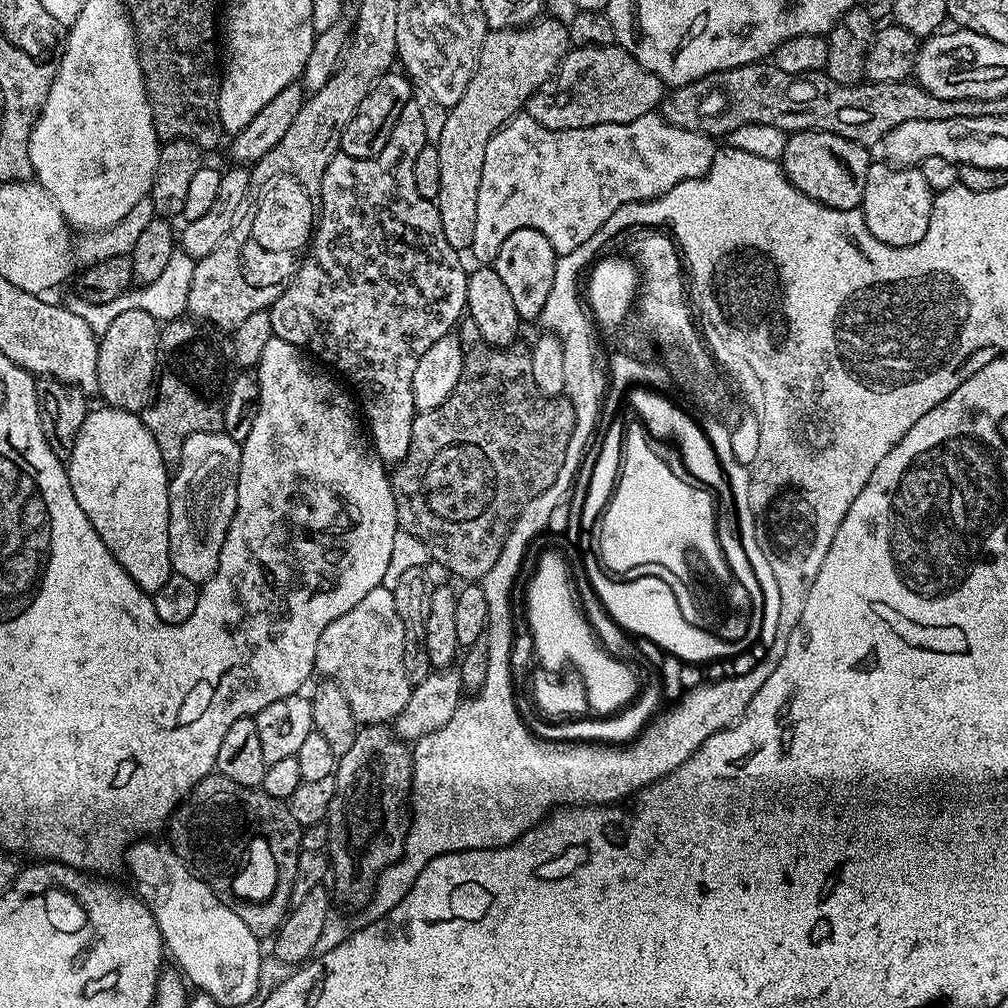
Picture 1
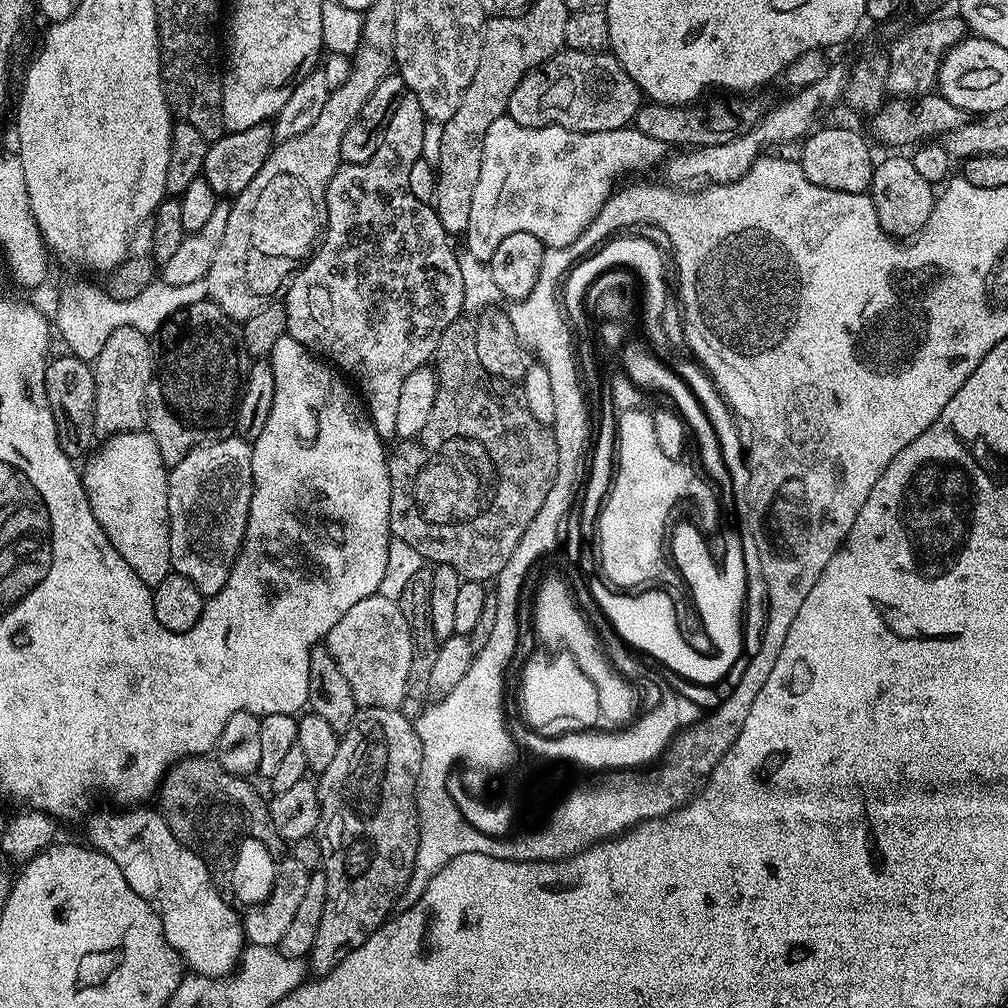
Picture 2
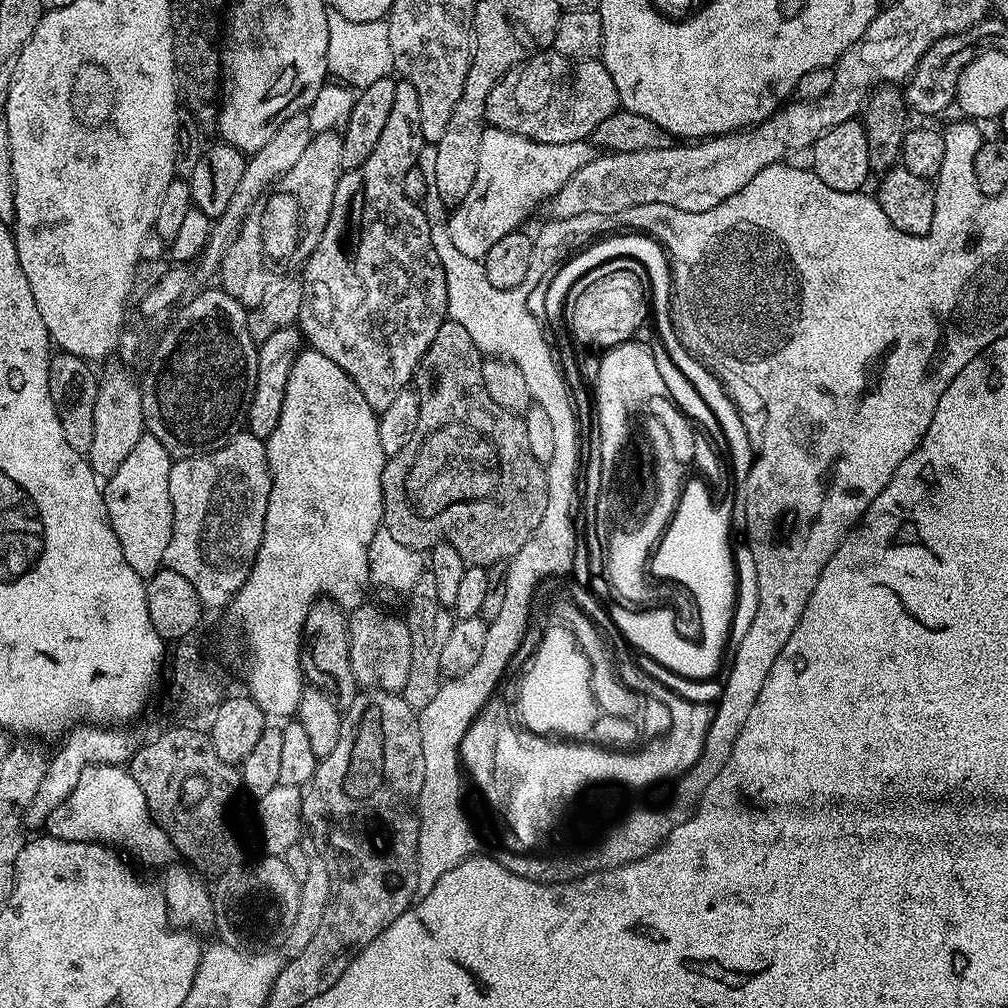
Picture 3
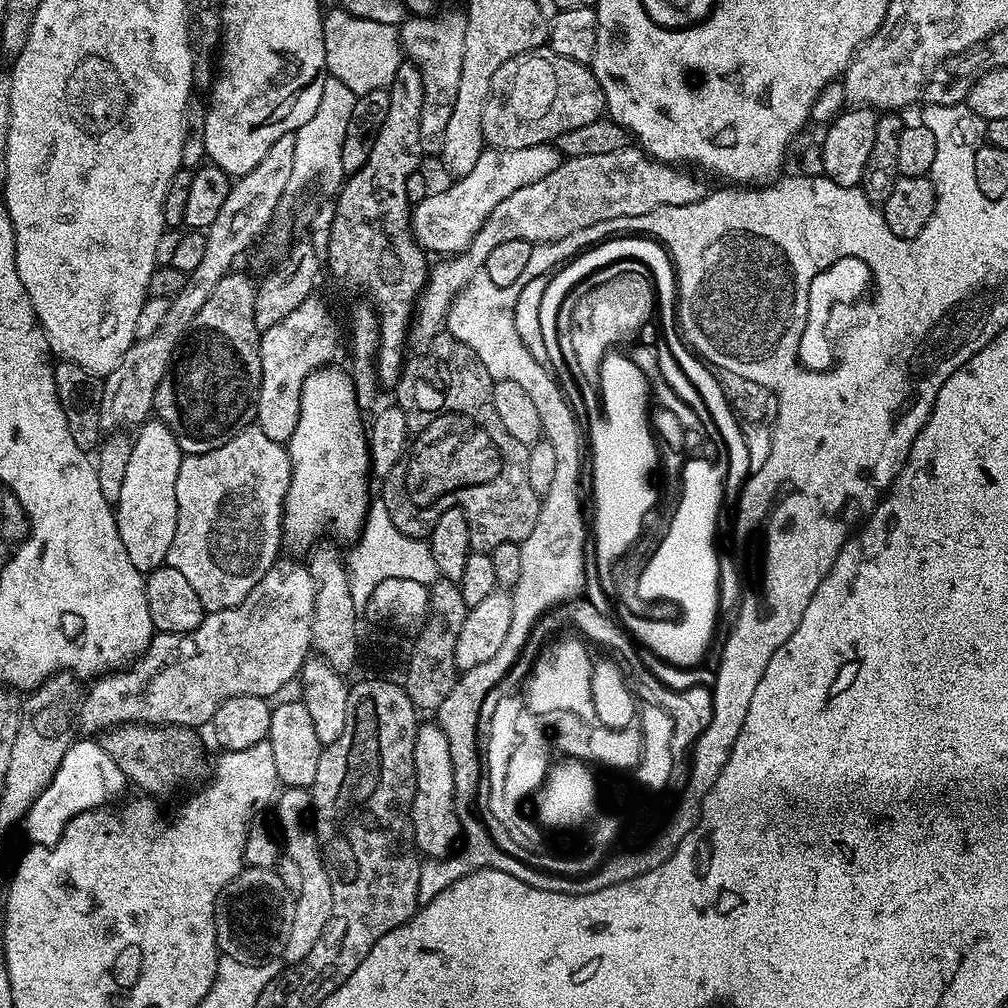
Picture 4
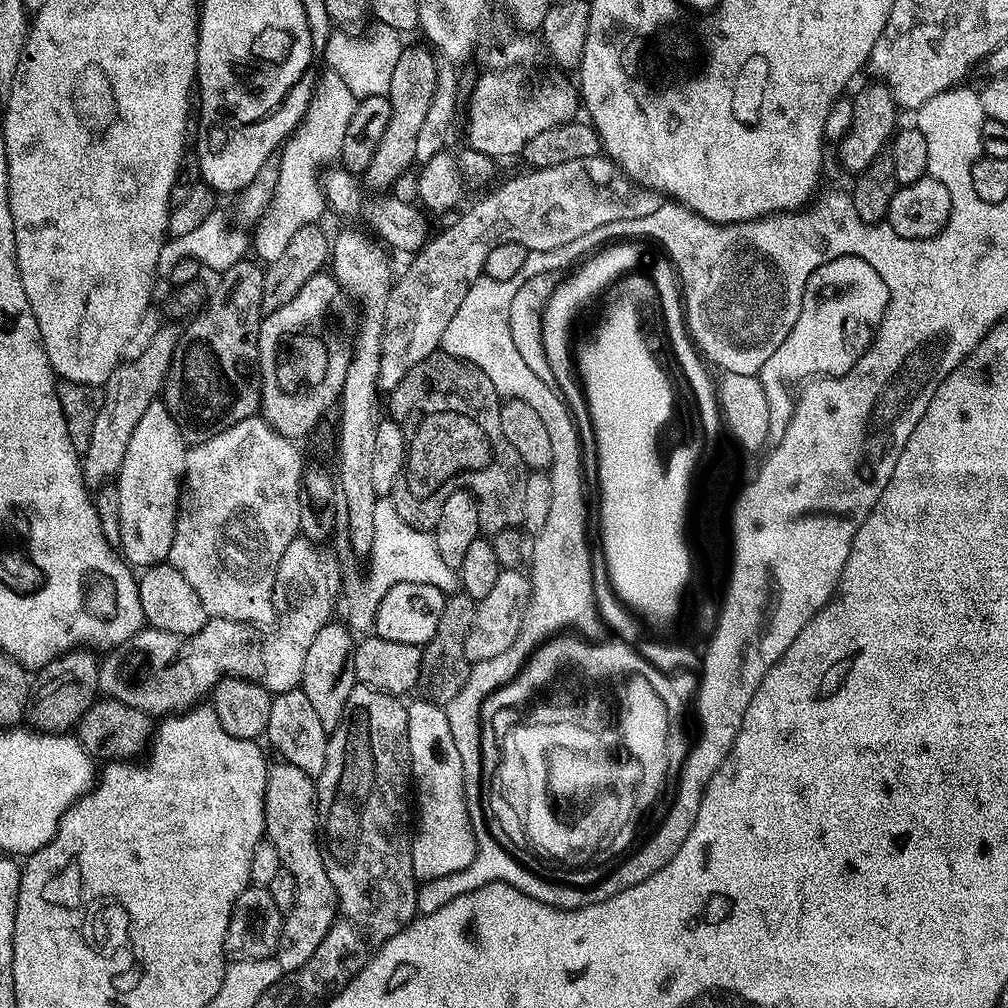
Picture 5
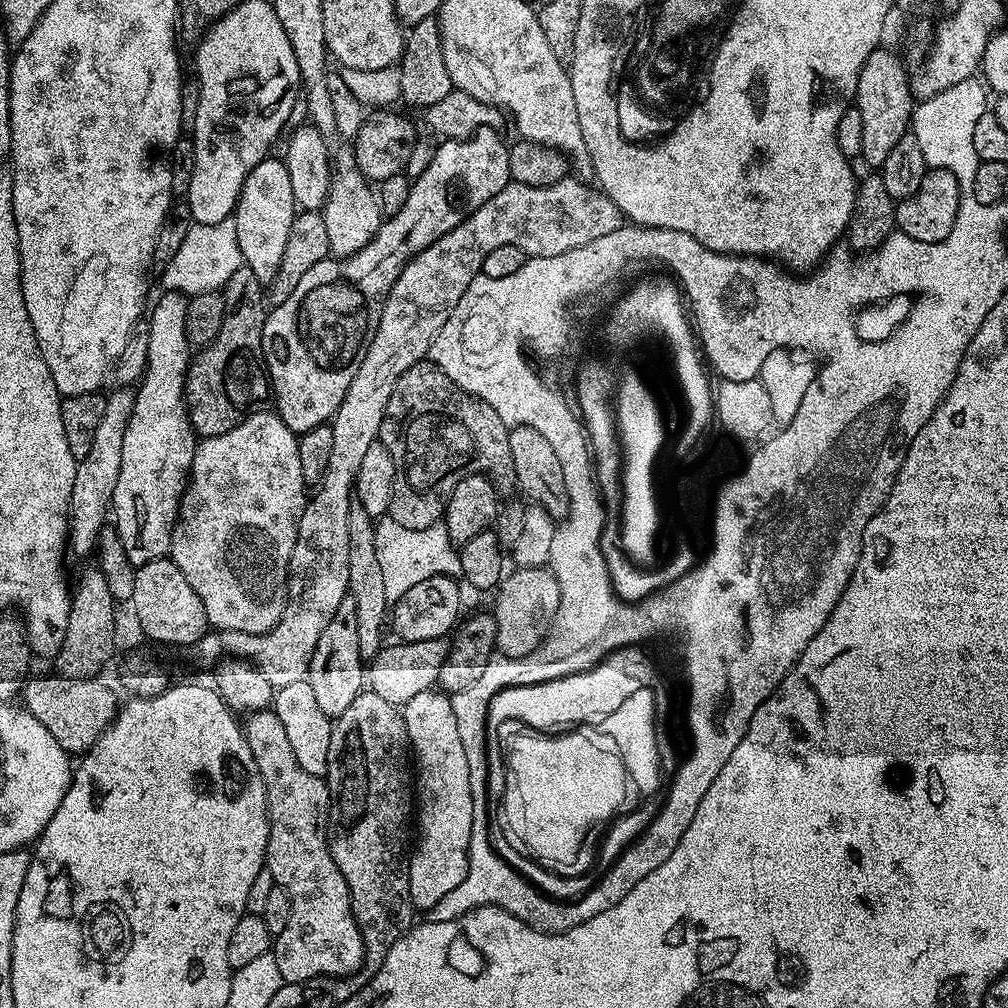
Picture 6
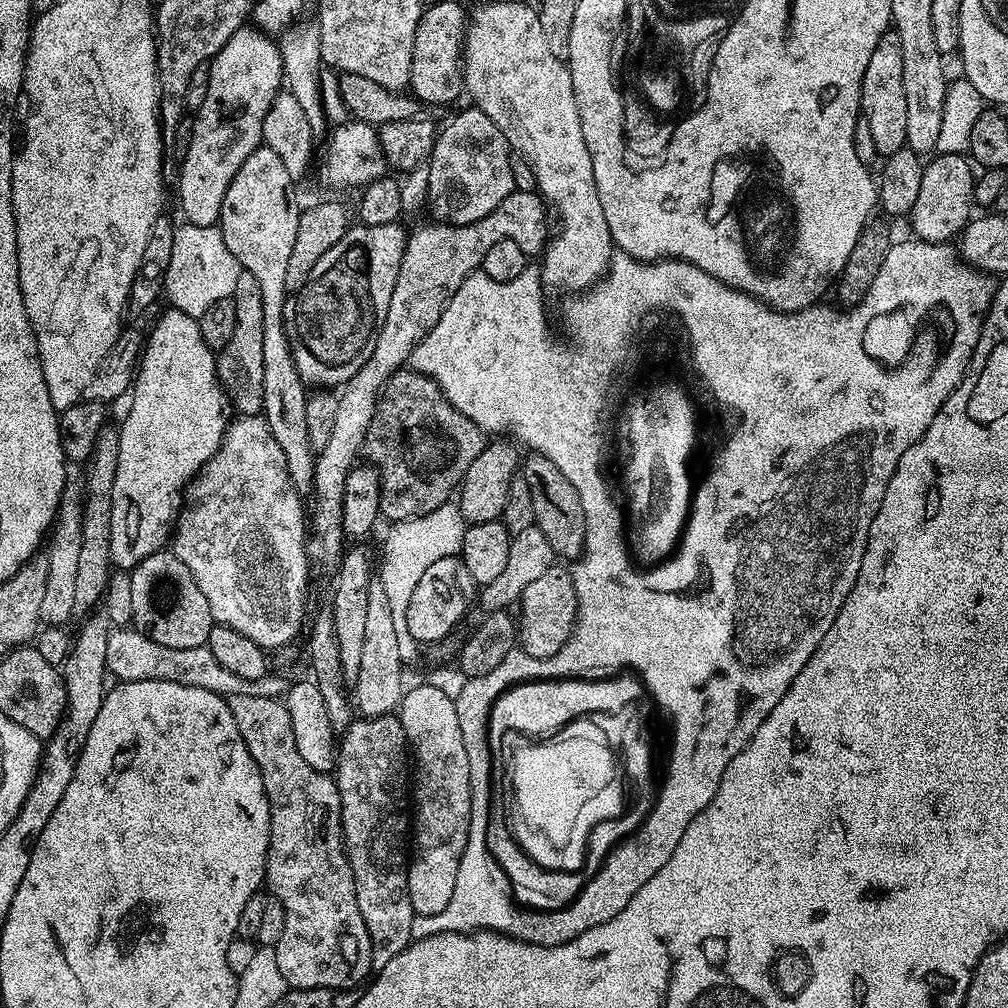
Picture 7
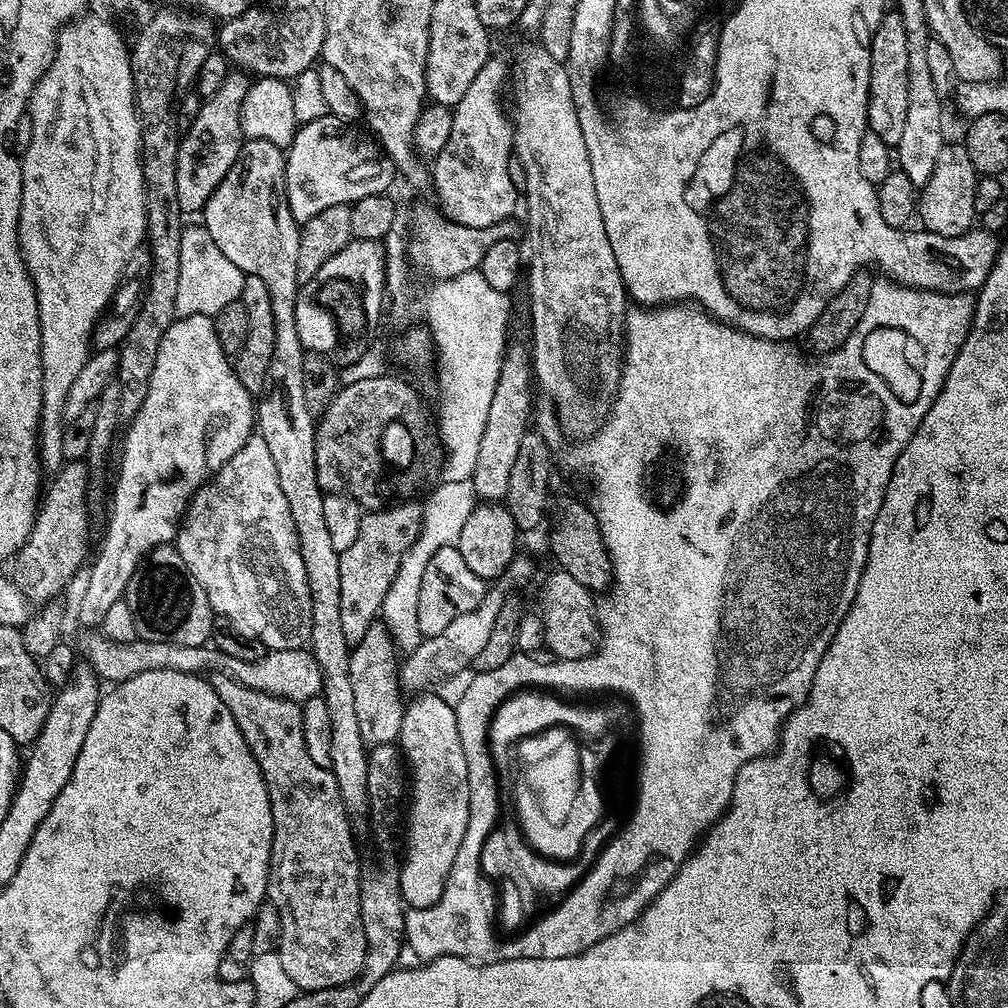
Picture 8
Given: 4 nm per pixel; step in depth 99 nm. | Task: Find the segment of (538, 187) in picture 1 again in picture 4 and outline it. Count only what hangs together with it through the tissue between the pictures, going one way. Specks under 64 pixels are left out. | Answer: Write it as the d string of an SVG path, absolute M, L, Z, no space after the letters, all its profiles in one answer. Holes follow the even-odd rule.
M552 144L526 146L518 150L485 147L470 174L453 179L452 185L441 192L429 191L422 202L414 205L410 212L413 238L428 254L455 254L466 250L498 202L510 198L514 190L522 190L522 186L530 186L530 182L538 182L538 178L546 178L546 174L559 166L561 159L560 151Z

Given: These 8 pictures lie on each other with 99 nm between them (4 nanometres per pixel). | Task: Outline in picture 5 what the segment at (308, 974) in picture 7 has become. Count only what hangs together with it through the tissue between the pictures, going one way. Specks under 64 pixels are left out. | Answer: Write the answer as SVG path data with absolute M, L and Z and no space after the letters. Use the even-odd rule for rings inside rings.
M282 759L269 763L266 790L264 791L264 831L267 843L278 850L280 867L294 878L294 906L284 916L284 925L278 938L278 946L274 959L279 962L281 973L296 972L306 962L310 962L310 954L322 946L322 940L336 920L336 891L334 882L330 882L330 874L326 874L324 854L318 835L320 817L316 815L316 781L308 776L298 766L288 764Z

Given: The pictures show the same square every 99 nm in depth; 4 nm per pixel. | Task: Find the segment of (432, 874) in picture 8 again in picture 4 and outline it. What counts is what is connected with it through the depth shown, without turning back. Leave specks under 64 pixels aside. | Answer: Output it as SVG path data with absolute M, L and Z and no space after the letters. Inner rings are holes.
M421 723L416 729L414 774L416 775L416 793L412 803L412 829L416 847L425 857L443 858L457 847L462 836L462 829L460 814L456 810L454 762L450 758L450 742L440 729L439 723Z

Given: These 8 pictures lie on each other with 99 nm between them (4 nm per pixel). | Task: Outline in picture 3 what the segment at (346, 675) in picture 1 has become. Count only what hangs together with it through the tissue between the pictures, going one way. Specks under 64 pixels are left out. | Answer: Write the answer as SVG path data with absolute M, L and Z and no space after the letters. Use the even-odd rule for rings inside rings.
M365 602L359 608L351 609L348 619L350 666L354 678L361 689L403 693L406 678L410 675L410 630L403 619L391 616L380 608L375 608L371 602Z

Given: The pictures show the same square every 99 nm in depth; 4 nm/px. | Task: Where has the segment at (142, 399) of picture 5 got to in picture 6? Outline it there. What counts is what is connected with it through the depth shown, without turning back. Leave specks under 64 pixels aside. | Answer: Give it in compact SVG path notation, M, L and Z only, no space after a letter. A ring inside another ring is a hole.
M131 387L112 388L107 397L106 414L102 414L102 423L94 433L94 442L86 458L76 465L74 490L70 490L67 551L71 555L72 552L76 556L93 555L98 534L106 527L107 520L104 519L110 516L114 486L118 486L118 470L122 470L122 438L126 438L126 426L134 410L136 394Z

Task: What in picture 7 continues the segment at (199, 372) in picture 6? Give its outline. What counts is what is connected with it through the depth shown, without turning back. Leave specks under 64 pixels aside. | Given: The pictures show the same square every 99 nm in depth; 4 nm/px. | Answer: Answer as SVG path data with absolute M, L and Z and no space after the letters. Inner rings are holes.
M241 271L234 297L238 310L238 326L234 326L234 338L226 342L216 358L216 377L228 397L231 407L237 408L240 416L258 416L264 410L262 390L262 289L254 274Z

